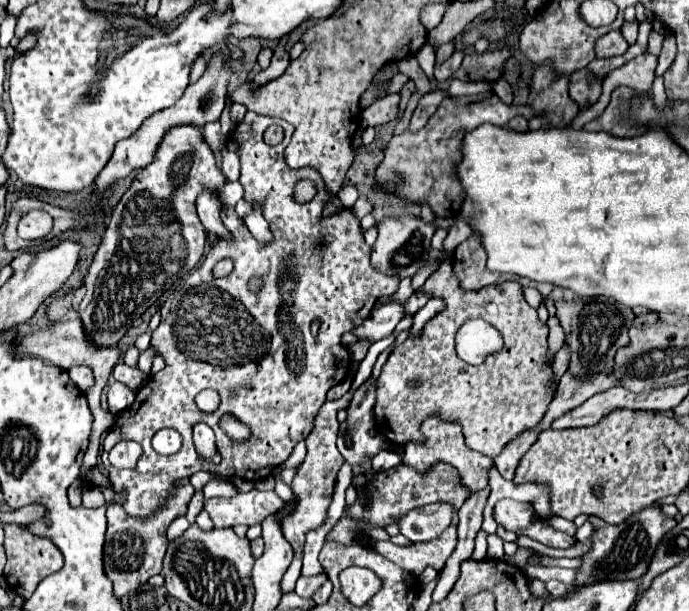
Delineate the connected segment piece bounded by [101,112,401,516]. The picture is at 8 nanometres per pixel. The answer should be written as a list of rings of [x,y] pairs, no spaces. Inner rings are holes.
[[[247,112],[241,124],[235,126],[235,132],[231,132],[229,140],[239,142],[239,158],[241,158],[241,186],[245,190],[243,198],[247,202],[263,202],[263,214],[265,220],[269,222],[269,230],[273,234],[273,240],[267,244],[261,244],[253,238],[249,230],[229,230],[233,240],[217,238],[211,244],[209,254],[205,256],[203,264],[195,268],[189,278],[171,294],[171,302],[161,308],[161,324],[157,330],[153,330],[151,344],[159,356],[165,360],[165,368],[151,376],[145,386],[137,390],[135,402],[125,408],[117,422],[115,422],[115,432],[107,432],[103,440],[103,466],[109,472],[109,480],[113,484],[113,490],[119,494],[125,494],[127,500],[123,508],[133,514],[133,516],[147,516],[155,512],[159,504],[167,498],[167,492],[171,492],[173,482],[191,476],[199,470],[217,470],[223,472],[223,476],[239,476],[249,482],[257,482],[267,478],[275,466],[285,462],[295,444],[303,438],[307,438],[307,432],[311,432],[311,420],[315,418],[315,412],[325,402],[325,394],[331,386],[339,384],[341,380],[347,378],[349,368],[351,368],[351,354],[345,350],[341,344],[341,336],[345,332],[351,332],[351,328],[361,326],[369,312],[373,310],[375,302],[381,296],[389,296],[399,288],[399,276],[387,276],[369,264],[369,246],[363,238],[361,222],[359,218],[353,216],[353,208],[343,208],[337,214],[329,216],[327,220],[319,220],[323,214],[323,208],[331,202],[331,194],[321,178],[321,174],[313,168],[301,168],[301,170],[291,170],[285,162],[283,150],[287,148],[293,126],[281,118],[271,118],[271,116],[259,116],[255,112]],[[271,124],[281,124],[285,128],[285,138],[277,146],[267,146],[263,142],[263,132]],[[301,178],[311,178],[317,184],[317,196],[311,204],[297,204],[293,200],[293,186]],[[231,258],[235,268],[227,278],[213,278],[213,266],[223,260]],[[259,276],[263,280],[263,288],[259,292],[249,292],[247,282],[251,278]],[[321,320],[319,328],[319,342],[313,342],[311,336],[311,322]],[[203,388],[213,388],[221,396],[221,406],[213,414],[205,414],[195,406],[195,396]],[[223,414],[233,414],[239,422],[249,426],[249,436],[243,442],[233,440],[229,434],[225,434],[219,426],[219,420]],[[197,422],[205,422],[213,428],[215,432],[215,446],[221,456],[221,462],[215,466],[209,460],[203,460],[193,444],[191,438],[191,428]],[[161,428],[175,428],[183,436],[181,450],[169,456],[161,456],[153,450],[151,438],[157,430]],[[121,440],[135,440],[141,444],[143,454],[137,460],[137,468],[133,470],[119,470],[113,468],[107,460],[109,450],[121,442]]]

